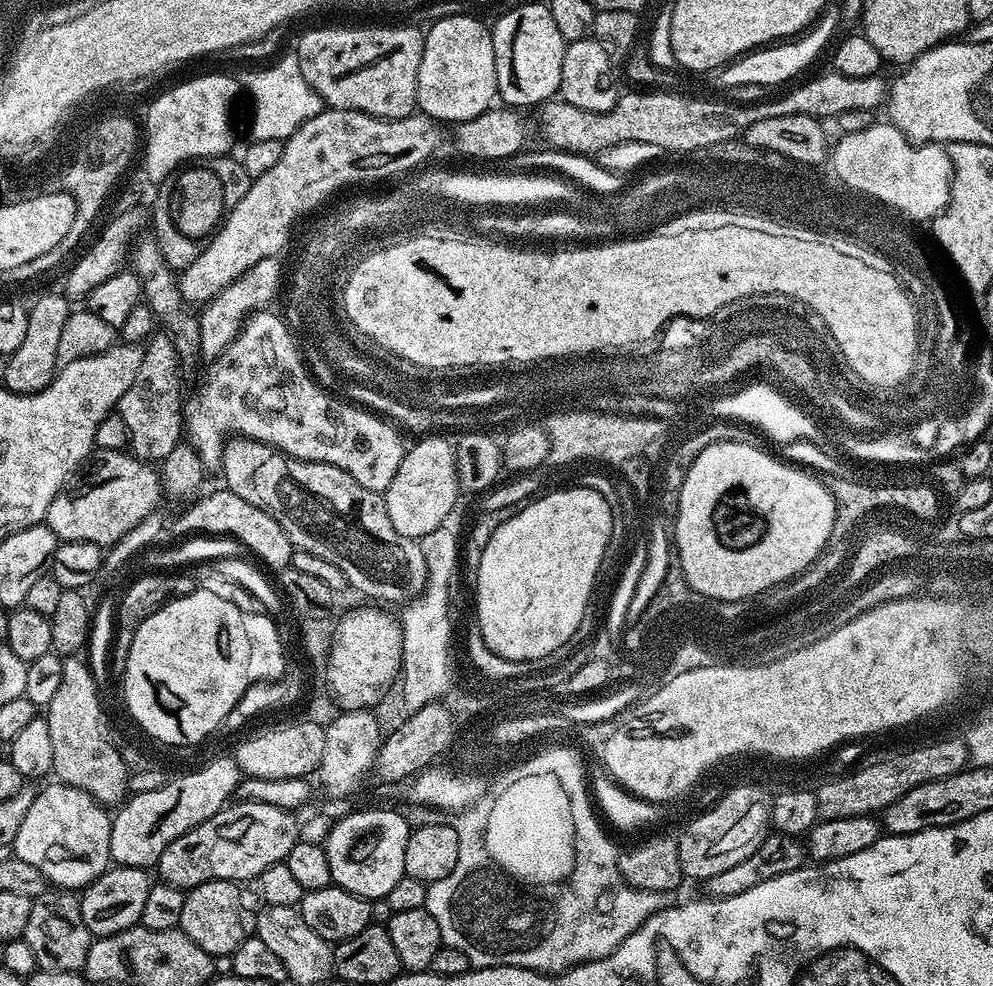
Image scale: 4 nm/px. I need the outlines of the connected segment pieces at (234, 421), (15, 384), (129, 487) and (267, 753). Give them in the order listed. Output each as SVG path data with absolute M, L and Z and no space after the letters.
M259 310L252 313L226 351L207 367L204 381L193 390L192 397L189 400L187 397L182 404L182 428L187 443L196 449L205 465L221 463L222 441L225 438L243 438L271 444L300 460L338 466L346 470L354 482L366 486L372 492L382 494L390 482L394 482L394 474L398 474L398 466L405 453L397 429L387 419L345 402L321 388L310 375L305 361L296 360L292 343L275 311Z
M50 292L42 295L27 309L27 322L25 337L18 346L18 350L7 357L8 365L2 384L7 391L18 394L34 394L46 390L50 382L56 377L58 371L58 345L59 336L66 324L66 318L72 311L69 299L61 293Z
M96 450L80 465L78 471L64 485L61 492L50 502L46 523L54 530L57 541L94 542L101 546L116 544L134 526L153 515L156 503L162 500L162 481L151 463L137 460L127 451Z
M307 718L293 724L276 724L273 728L260 728L248 736L234 751L234 759L245 777L254 778L298 778L311 777L319 769L326 747L325 727L316 725Z

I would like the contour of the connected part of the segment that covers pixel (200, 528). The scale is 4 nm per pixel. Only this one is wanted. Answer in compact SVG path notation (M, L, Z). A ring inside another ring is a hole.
M221 490L217 496L203 496L193 499L187 505L189 508L177 518L176 524L186 532L184 534L235 537L246 546L248 552L256 552L257 558L264 560L266 567L273 570L289 567L294 551L293 545L278 526L278 522L270 518L270 514L258 510L258 506L250 506L250 502L245 502L243 498L238 498L227 490Z

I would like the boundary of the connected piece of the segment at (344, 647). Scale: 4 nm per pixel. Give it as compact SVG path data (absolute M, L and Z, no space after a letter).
M383 607L356 608L349 616L336 620L336 628L333 630L332 647L328 654L326 675L327 691L341 710L346 712L362 712L375 709L386 695L386 690L394 684L394 680L402 676L404 659L402 658L402 638L404 630L399 619L396 620L388 612L383 612Z

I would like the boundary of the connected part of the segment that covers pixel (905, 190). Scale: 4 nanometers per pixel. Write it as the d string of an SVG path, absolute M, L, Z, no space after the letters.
M873 122L868 129L859 130L858 133L841 135L837 144L830 152L830 165L836 178L844 177L849 184L856 188L876 193L881 199L892 201L892 204L899 204L905 212L911 212L915 216L925 215L934 212L943 203L948 203L952 190L952 163L948 157L947 147L935 142L929 144L915 144L902 135L891 122Z

